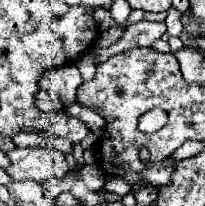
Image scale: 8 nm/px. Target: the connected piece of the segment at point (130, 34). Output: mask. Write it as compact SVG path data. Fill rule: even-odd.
M136 22L130 24L124 32L124 36L112 44L110 48L96 48L96 64L104 62L104 58L108 58L110 54L118 54L126 48L136 48L136 46L152 46L154 40L162 38L166 34L166 24L164 22Z

